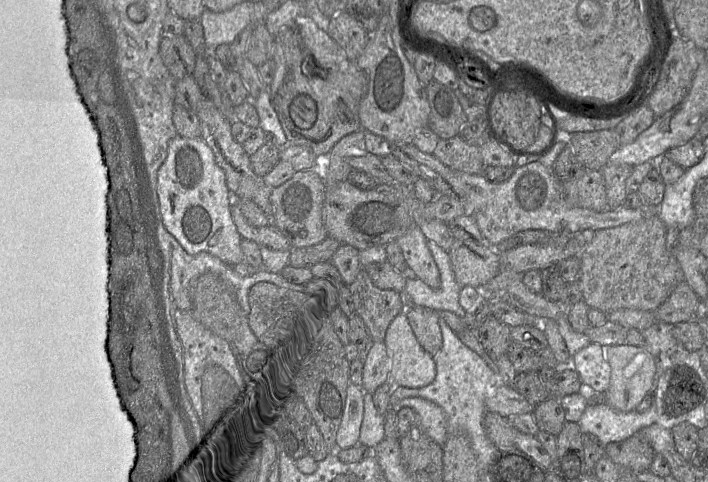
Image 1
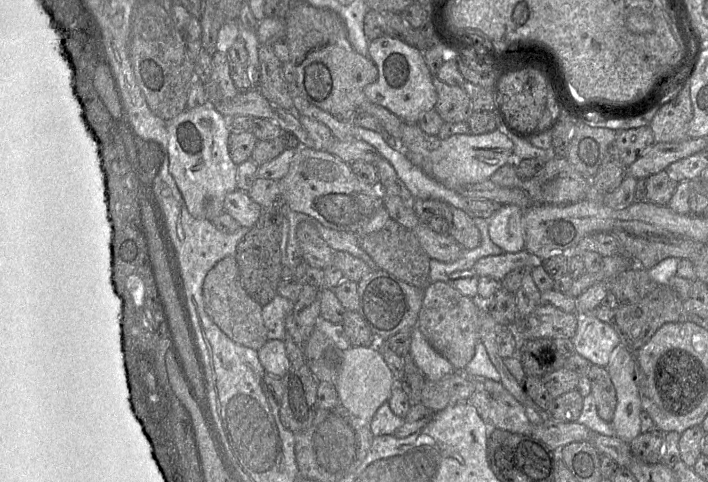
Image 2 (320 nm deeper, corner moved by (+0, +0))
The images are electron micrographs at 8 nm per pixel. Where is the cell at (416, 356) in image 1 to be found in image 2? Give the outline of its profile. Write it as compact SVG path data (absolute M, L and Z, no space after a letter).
M417 328L411 331L409 355L422 372L425 380L436 381L456 372L453 366L431 347Z

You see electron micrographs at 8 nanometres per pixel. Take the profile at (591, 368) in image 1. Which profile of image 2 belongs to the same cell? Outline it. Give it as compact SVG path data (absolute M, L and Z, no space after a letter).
M593 314L578 315L571 341L575 353L599 367L606 367L611 353L621 345L615 329Z

